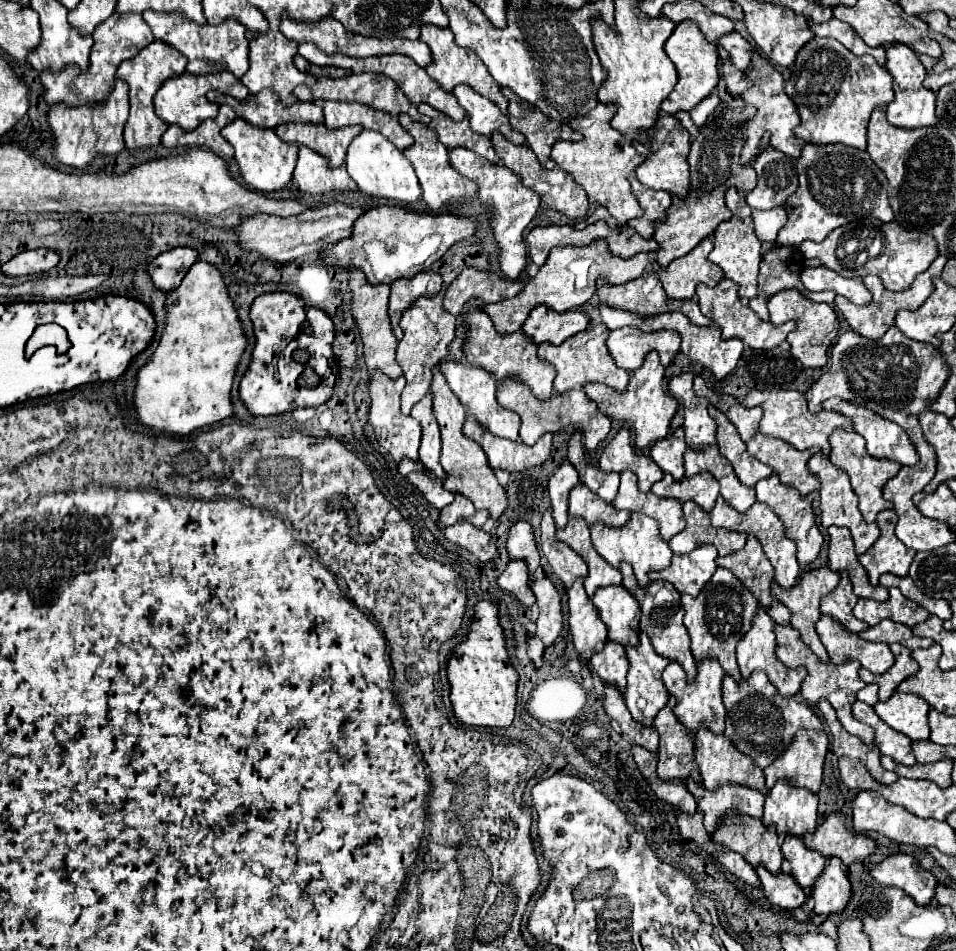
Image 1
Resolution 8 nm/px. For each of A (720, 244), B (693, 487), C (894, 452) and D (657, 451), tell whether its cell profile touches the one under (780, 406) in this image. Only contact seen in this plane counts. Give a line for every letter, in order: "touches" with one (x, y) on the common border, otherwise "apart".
A: apart
B: apart
C: touches (842, 416)
D: apart

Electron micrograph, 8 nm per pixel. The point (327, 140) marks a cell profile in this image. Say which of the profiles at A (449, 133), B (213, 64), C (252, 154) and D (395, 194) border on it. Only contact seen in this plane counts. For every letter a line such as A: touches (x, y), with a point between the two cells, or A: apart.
A: apart
B: apart
C: touches (283, 140)
D: touches (349, 145)

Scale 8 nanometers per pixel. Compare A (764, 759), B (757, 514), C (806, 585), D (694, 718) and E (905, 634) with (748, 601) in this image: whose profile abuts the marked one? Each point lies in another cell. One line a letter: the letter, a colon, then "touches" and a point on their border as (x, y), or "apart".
A: touches (733, 677)
B: apart
C: apart
D: touches (714, 660)
E: apart

